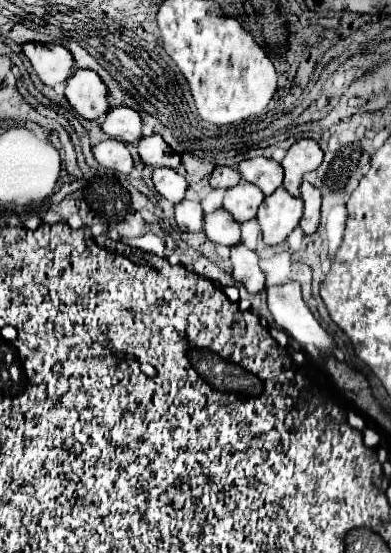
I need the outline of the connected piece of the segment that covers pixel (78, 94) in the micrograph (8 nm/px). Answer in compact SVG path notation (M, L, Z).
M79 69L67 79L65 99L85 119L101 119L107 113L107 87L95 71Z

